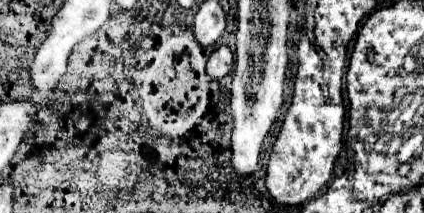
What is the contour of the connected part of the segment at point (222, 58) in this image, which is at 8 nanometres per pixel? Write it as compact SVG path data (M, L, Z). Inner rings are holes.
M220 45L218 49L212 51L212 55L208 57L208 65L206 65L206 73L210 79L220 81L224 79L234 65L234 55L226 45Z

